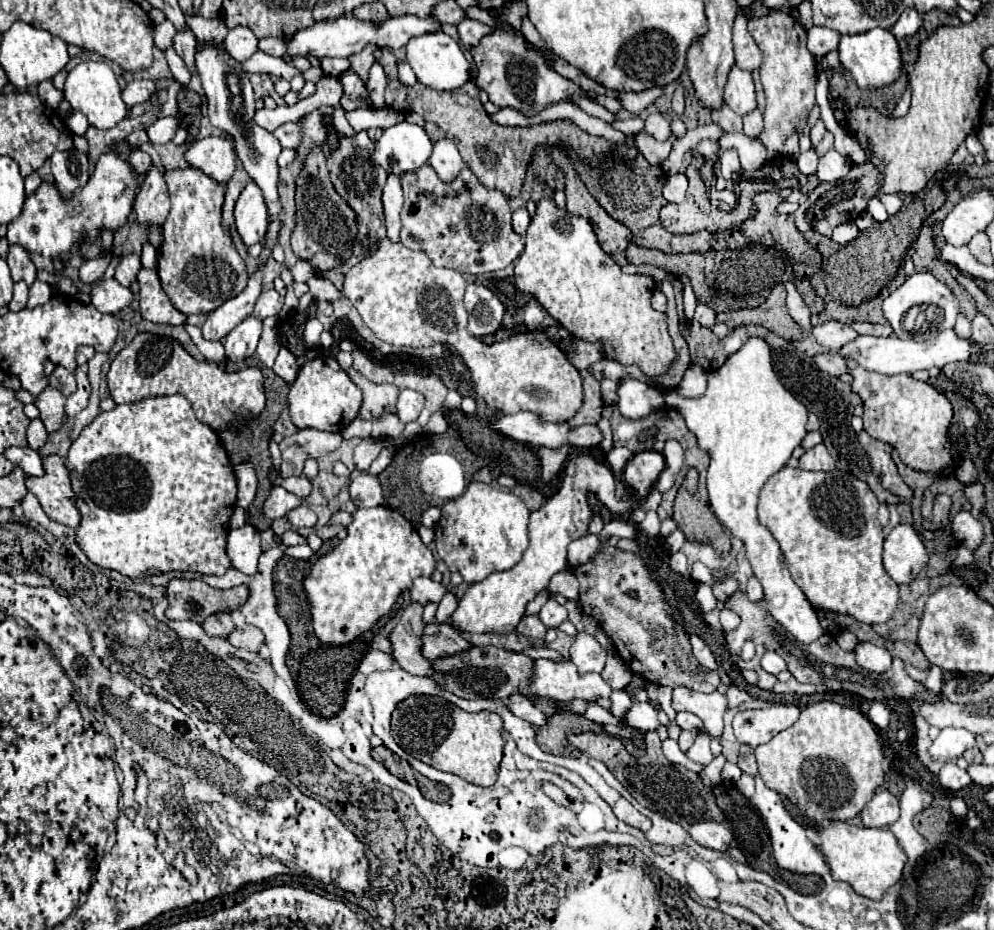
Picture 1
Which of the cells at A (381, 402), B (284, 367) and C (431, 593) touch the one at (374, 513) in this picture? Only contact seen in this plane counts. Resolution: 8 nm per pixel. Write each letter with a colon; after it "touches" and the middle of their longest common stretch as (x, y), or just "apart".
A: apart
B: apart
C: touches (417, 577)

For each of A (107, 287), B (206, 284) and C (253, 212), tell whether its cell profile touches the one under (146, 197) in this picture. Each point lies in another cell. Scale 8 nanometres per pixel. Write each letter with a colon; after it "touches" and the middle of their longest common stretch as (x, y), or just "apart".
A: apart
B: touches (169, 198)
C: apart

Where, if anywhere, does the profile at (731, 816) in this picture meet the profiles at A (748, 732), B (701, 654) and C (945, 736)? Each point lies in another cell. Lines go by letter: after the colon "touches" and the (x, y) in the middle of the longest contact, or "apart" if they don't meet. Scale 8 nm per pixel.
A: apart
B: apart
C: apart

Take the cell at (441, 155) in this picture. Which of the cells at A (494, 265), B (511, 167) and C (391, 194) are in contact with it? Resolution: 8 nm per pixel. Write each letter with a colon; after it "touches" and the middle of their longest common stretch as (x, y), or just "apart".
A: touches (439, 177)
B: touches (456, 147)
C: apart

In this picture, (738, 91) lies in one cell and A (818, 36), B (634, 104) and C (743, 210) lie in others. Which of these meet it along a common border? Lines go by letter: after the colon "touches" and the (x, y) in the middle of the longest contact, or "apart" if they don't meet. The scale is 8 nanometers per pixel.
A: apart
B: apart
C: apart

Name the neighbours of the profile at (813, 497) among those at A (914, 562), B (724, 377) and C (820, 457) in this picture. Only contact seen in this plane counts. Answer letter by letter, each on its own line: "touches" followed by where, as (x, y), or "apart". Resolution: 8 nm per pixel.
A: touches (885, 568)
B: touches (778, 542)
C: touches (816, 471)

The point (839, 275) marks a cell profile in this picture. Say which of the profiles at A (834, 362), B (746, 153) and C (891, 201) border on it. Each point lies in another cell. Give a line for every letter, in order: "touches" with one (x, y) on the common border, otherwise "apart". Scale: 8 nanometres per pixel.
A: apart
B: apart
C: touches (898, 210)

